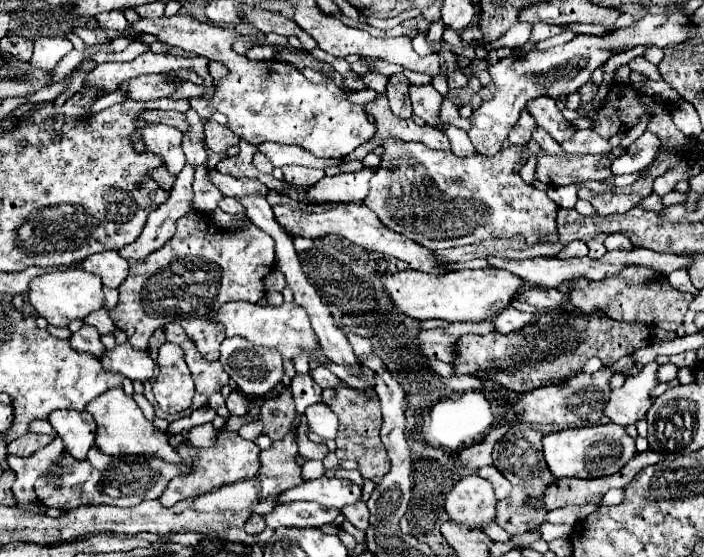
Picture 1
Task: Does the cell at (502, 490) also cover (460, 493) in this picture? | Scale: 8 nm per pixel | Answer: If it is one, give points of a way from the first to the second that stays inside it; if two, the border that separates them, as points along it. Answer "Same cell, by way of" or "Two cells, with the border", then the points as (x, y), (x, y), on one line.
Two cells, with the border (476, 473), (480, 477), (483, 477), (484, 479), (487, 479), (490, 483), (492, 483), (494, 493), (498, 501)

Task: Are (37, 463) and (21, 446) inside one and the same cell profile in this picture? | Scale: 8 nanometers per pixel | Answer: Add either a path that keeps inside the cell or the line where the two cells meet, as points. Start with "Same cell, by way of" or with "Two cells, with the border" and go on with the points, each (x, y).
Two cells, with the border (9, 454), (17, 456), (30, 456), (33, 452), (36, 452), (38, 449), (41, 449), (42, 447), (49, 445), (57, 436)

